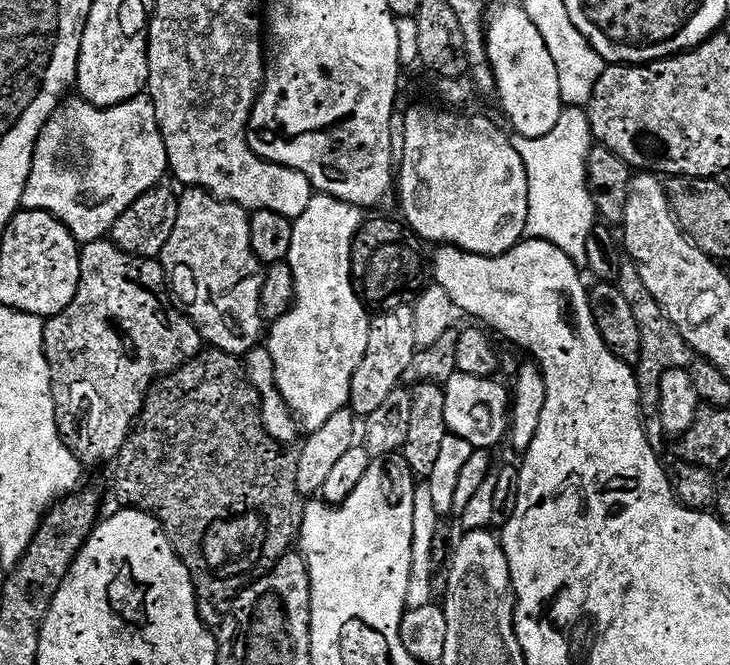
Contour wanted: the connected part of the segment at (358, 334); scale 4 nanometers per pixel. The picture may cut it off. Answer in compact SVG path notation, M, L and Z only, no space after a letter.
M316 194L313 195L310 206L302 210L292 226L290 254L286 263L292 269L296 283L296 299L284 315L275 317L273 324L276 325L273 326L272 333L271 328L267 333L266 347L274 360L277 388L305 433L318 430L318 426L338 414L338 410L349 407L354 374L358 366L362 366L362 358L366 358L372 320L369 309L365 308L356 292L356 285L352 283L352 247L365 219L365 213L355 204L335 200L333 196Z

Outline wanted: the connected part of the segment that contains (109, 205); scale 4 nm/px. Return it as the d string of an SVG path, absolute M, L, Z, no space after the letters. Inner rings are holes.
M141 94L113 108L95 108L79 98L65 99L42 126L42 134L34 146L30 178L26 182L23 207L34 212L48 212L68 227L76 243L83 246L103 240L122 218L122 214L142 194L157 187L169 171L166 142L156 124L156 107L151 96Z

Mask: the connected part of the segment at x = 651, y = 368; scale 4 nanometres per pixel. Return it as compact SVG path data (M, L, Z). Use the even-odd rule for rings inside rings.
M643 293L641 297L640 304L638 300L638 306L634 307L634 319L638 322L638 330L642 330L642 354L640 361L634 365L634 371L640 391L640 414L644 418L644 433L652 449L660 454L663 453L666 439L664 416L660 413L663 378L668 372L691 369L694 364L694 353L686 338L682 338L674 322L670 322L670 318L652 296Z

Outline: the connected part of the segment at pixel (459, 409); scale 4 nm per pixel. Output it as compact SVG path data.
M456 371L454 378L450 378L443 385L446 398L446 426L451 435L466 438L473 449L491 449L500 439L505 439L509 431L510 421L510 392L502 385L495 384L495 379L472 377L470 374Z

